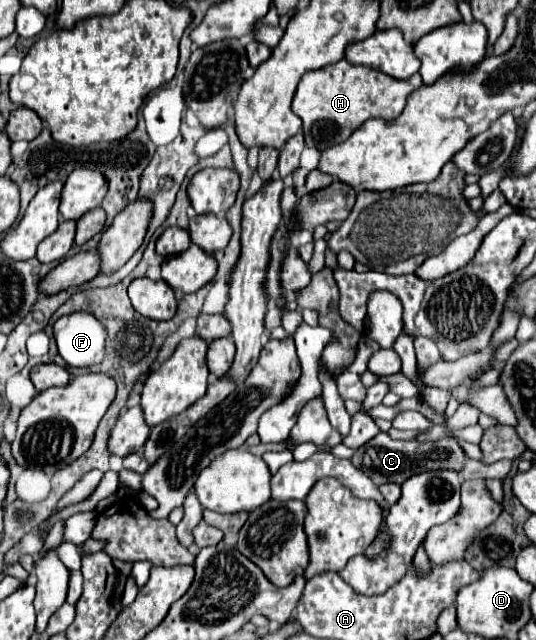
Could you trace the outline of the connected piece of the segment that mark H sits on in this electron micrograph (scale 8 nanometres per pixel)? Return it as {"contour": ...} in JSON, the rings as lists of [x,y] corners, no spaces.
{"contour":[[[340,60],[332,66],[310,70],[302,76],[292,110],[304,122],[306,146],[324,150],[338,142],[344,142],[350,132],[360,128],[368,118],[398,118],[406,106],[410,92],[422,86],[420,74],[406,80],[394,80],[380,70],[368,66],[354,66],[348,60]]]}

